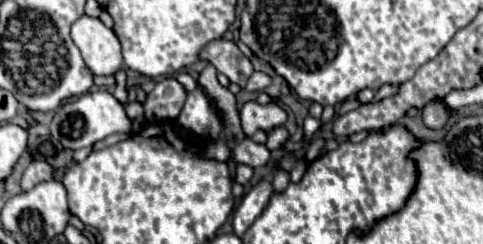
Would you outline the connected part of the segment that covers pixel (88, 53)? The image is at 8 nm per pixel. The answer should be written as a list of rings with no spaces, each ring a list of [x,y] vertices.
[[[81,16],[71,28],[71,38],[95,76],[115,76],[123,68],[121,42],[99,18]]]

